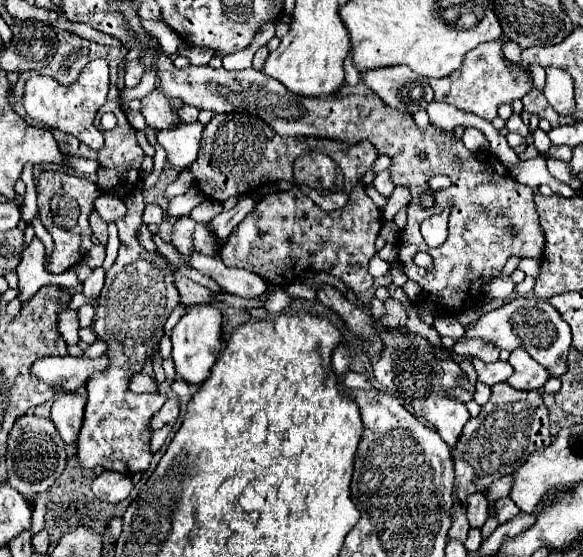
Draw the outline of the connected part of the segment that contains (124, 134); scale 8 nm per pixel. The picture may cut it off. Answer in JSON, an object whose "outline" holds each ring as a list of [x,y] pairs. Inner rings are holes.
{"outline":[[[55,28],[55,36],[57,36],[57,40],[59,40],[57,54],[53,56],[51,64],[47,64],[47,68],[43,68],[40,73],[55,78],[60,84],[68,86],[78,79],[81,70],[83,70],[83,66],[87,64],[87,60],[91,62],[91,60],[95,60],[95,58],[103,58],[103,60],[109,62],[109,70],[111,70],[111,90],[109,90],[109,100],[99,109],[100,112],[97,113],[95,119],[97,122],[95,126],[99,128],[103,136],[105,136],[105,146],[103,146],[101,150],[91,150],[91,148],[87,148],[83,142],[79,142],[75,136],[67,134],[67,132],[59,132],[59,130],[51,130],[51,132],[53,132],[53,136],[55,136],[57,146],[59,146],[61,152],[67,152],[67,154],[73,154],[73,156],[81,156],[81,158],[91,158],[91,160],[95,160],[95,162],[99,164],[99,168],[97,168],[97,176],[99,176],[97,188],[99,188],[101,192],[111,192],[111,194],[123,198],[125,194],[129,194],[131,190],[137,188],[137,182],[141,182],[141,172],[139,172],[139,168],[141,168],[141,162],[143,162],[143,158],[145,158],[145,152],[143,152],[141,146],[137,144],[135,128],[129,124],[129,120],[127,120],[127,116],[125,116],[125,112],[121,110],[121,104],[119,104],[117,66],[123,62],[127,50],[123,50],[121,46],[103,46],[103,44],[95,44],[95,42],[83,40],[81,36],[75,36],[75,34],[71,34],[71,32],[59,30],[59,28]],[[75,48],[89,48],[89,56],[83,58],[83,64],[73,64],[69,70],[63,70],[63,68],[61,68],[63,56],[67,56],[69,52],[73,52]],[[105,112],[112,112],[117,116],[117,128],[115,128],[115,130],[104,131],[101,128],[100,120]]]}

